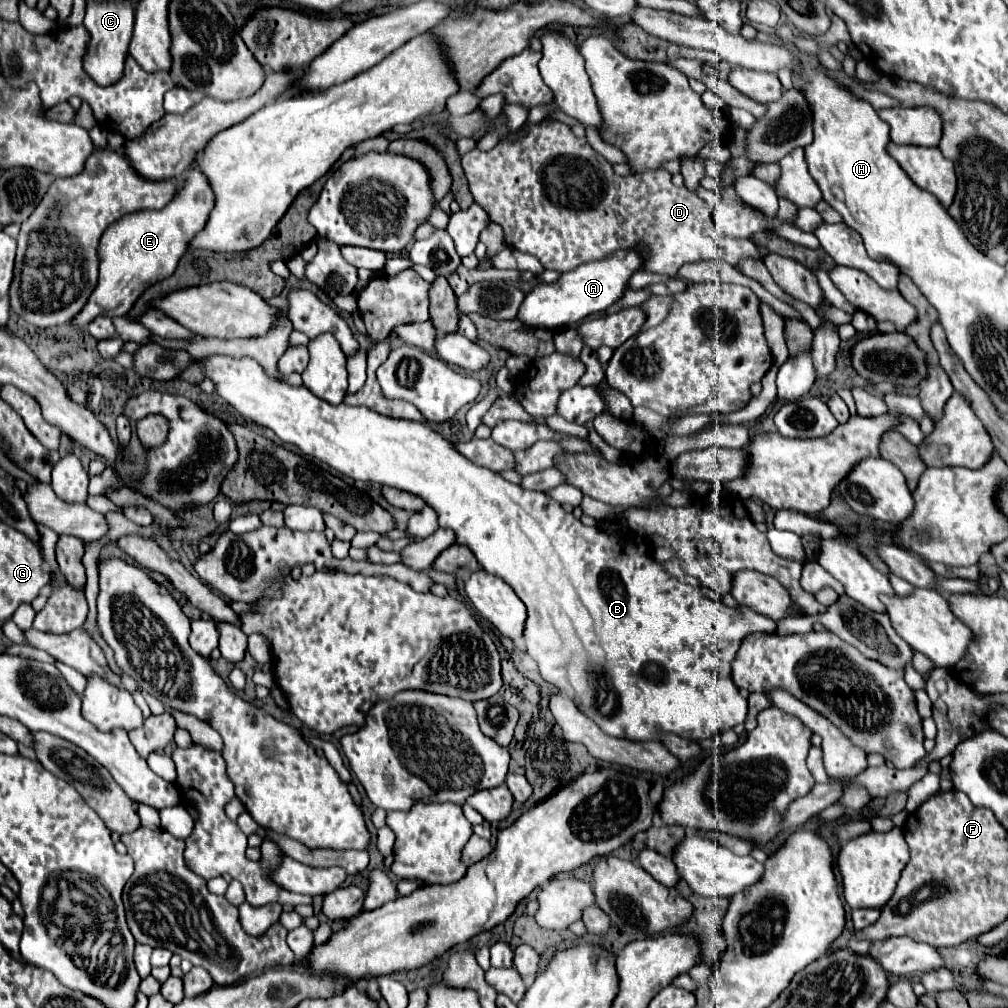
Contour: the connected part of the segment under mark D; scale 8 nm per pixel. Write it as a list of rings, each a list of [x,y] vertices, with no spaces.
[[[543,121],[539,125],[533,125],[517,143],[501,141],[485,153],[473,149],[463,155],[461,163],[475,203],[487,211],[489,221],[503,227],[505,243],[511,249],[537,257],[545,269],[565,273],[575,269],[577,265],[603,259],[613,251],[631,249],[639,241],[649,243],[649,271],[661,275],[677,275],[677,269],[683,263],[705,259],[717,259],[729,265],[737,265],[743,259],[763,261],[757,247],[749,239],[723,237],[723,233],[719,233],[715,229],[715,223],[711,221],[707,203],[687,187],[675,187],[667,171],[651,169],[621,177],[587,143],[587,139],[575,137],[567,125],[557,121]]]

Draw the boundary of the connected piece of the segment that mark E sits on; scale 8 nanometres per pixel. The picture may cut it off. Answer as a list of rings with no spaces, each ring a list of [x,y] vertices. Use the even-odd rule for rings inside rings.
[[[191,165],[183,187],[167,207],[163,207],[161,211],[137,211],[121,217],[115,225],[111,225],[101,237],[99,283],[91,293],[91,301],[87,301],[87,305],[81,309],[79,317],[71,321],[71,325],[85,327],[97,315],[127,315],[145,289],[149,289],[157,281],[167,279],[175,271],[193,237],[205,227],[213,207],[215,193],[209,179],[203,175],[199,165]]]

